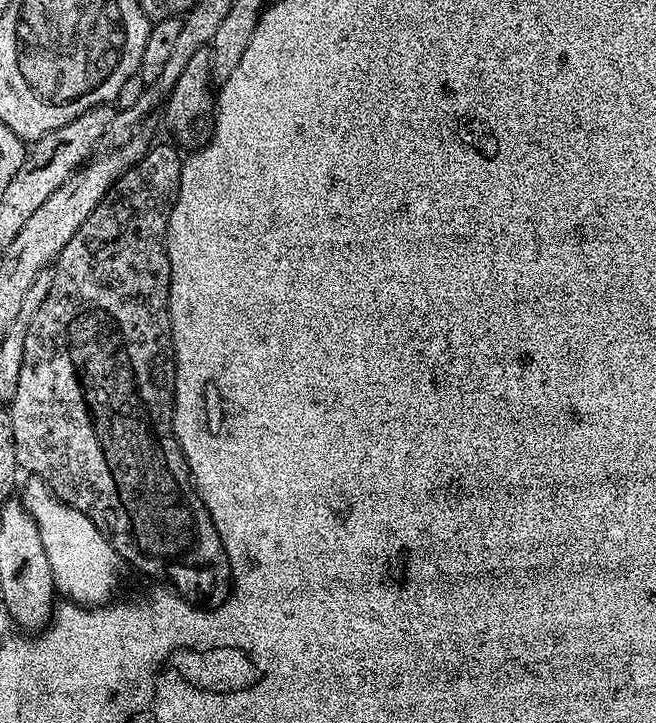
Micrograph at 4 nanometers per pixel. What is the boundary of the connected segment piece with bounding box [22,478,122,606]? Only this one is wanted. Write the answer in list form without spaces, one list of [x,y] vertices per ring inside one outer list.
[[[32,478],[29,481],[24,488],[22,503],[30,518],[34,518],[38,534],[42,536],[42,550],[46,550],[57,593],[74,604],[99,606],[109,603],[120,584],[122,561],[116,548],[110,546],[98,526],[94,526],[84,512],[65,504],[40,480]]]

